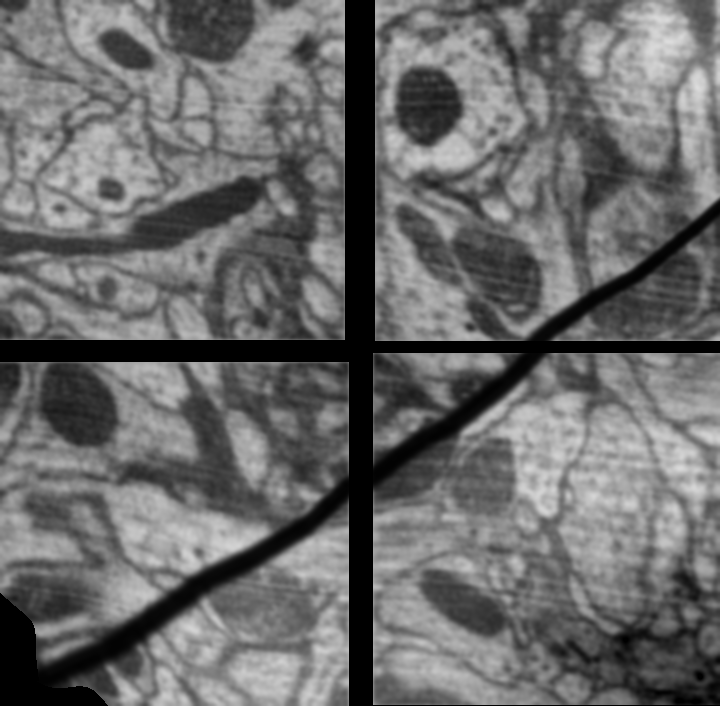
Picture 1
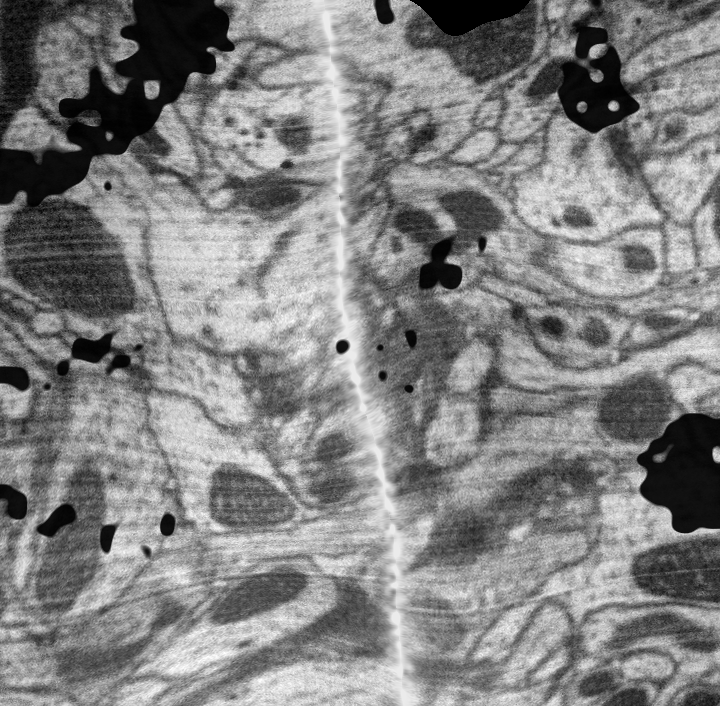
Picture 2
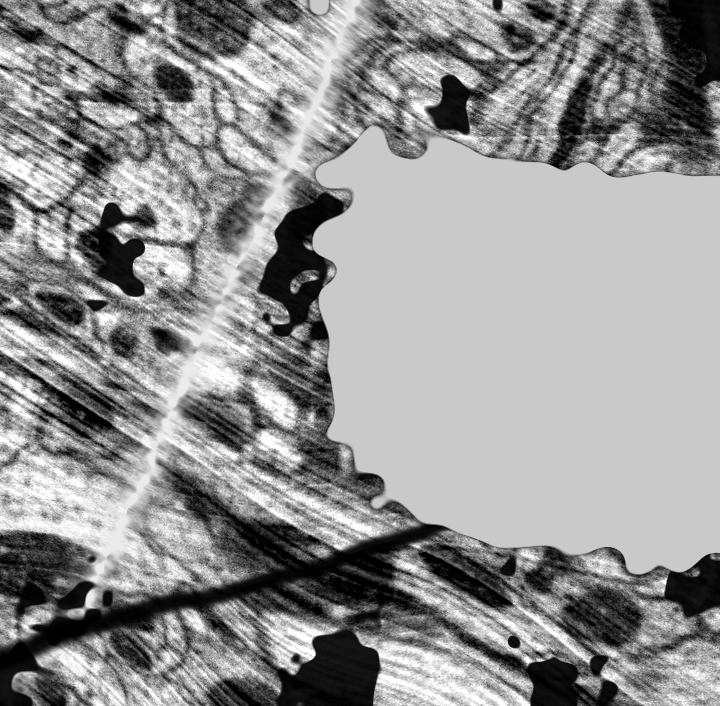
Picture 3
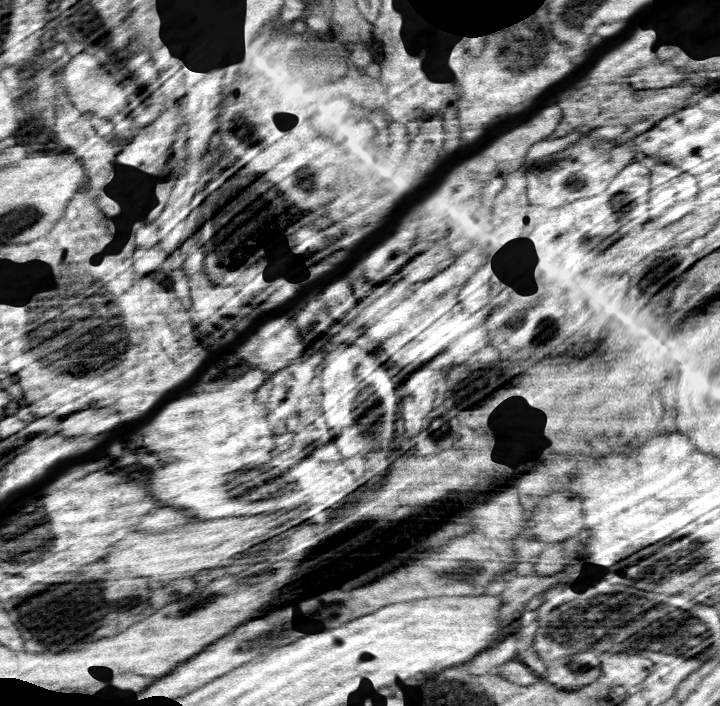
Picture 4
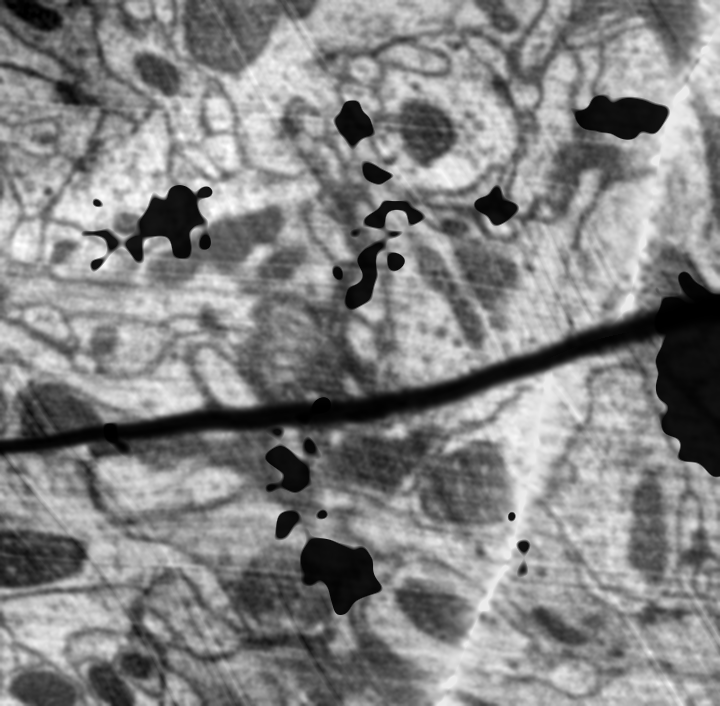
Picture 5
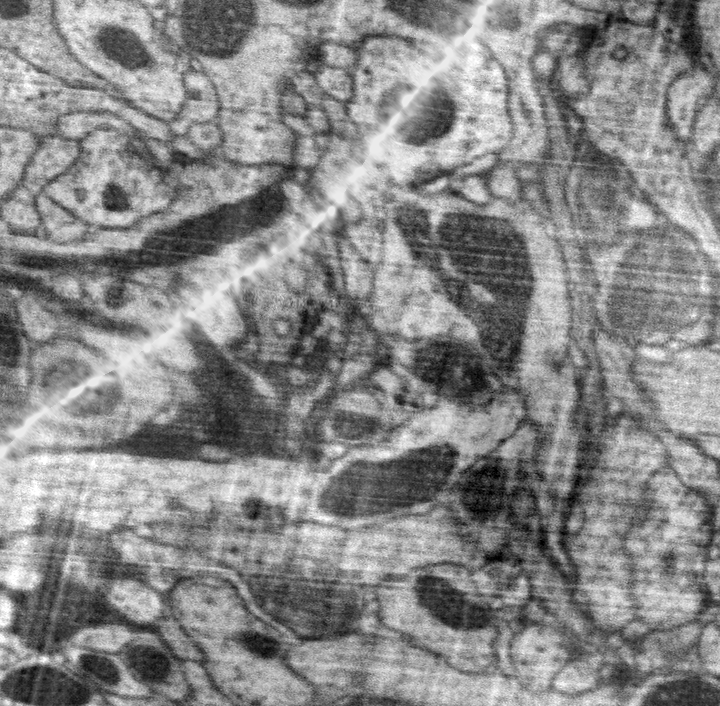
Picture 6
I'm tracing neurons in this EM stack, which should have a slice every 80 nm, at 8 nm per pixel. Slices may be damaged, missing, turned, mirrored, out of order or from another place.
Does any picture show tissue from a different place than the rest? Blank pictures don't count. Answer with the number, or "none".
none

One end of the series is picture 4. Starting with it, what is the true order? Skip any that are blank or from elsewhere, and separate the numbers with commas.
4, 3, 2, 5, 1, 6

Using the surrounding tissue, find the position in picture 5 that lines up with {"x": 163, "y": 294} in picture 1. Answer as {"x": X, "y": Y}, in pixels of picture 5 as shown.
{"x": 174, "y": 334}

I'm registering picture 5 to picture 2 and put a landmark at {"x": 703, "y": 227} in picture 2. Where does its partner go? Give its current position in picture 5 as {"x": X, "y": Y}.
{"x": 8, "y": 221}

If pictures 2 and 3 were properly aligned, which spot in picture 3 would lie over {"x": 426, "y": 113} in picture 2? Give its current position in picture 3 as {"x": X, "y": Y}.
{"x": 281, "y": 100}

